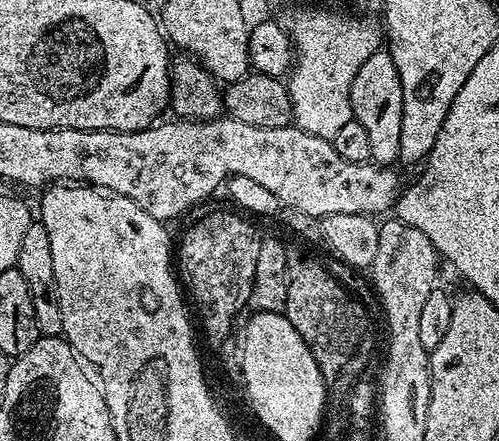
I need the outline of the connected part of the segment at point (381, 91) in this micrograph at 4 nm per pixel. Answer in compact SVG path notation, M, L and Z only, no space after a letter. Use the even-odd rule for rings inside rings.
M379 49L360 65L360 73L352 81L350 94L352 118L360 121L368 132L372 160L379 165L394 165L399 162L400 117L404 117L404 93L400 85L400 73L392 61L389 50Z

